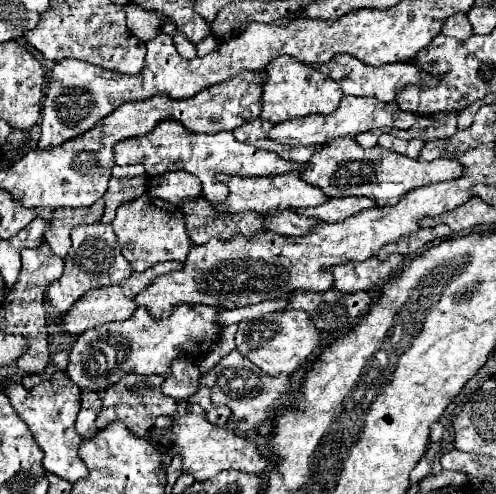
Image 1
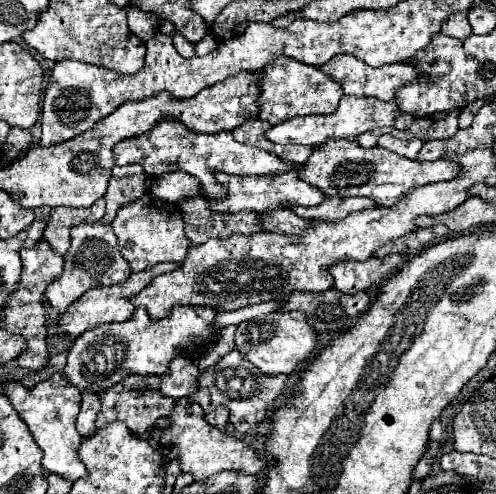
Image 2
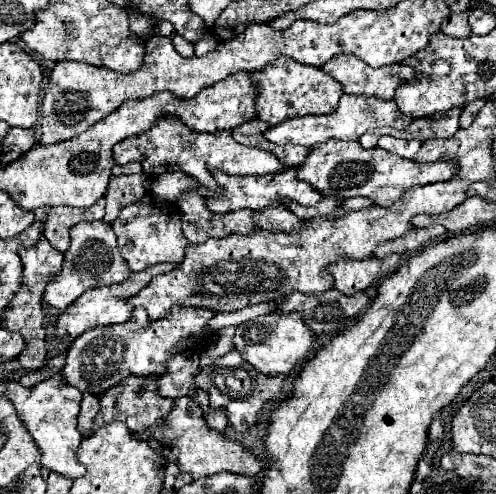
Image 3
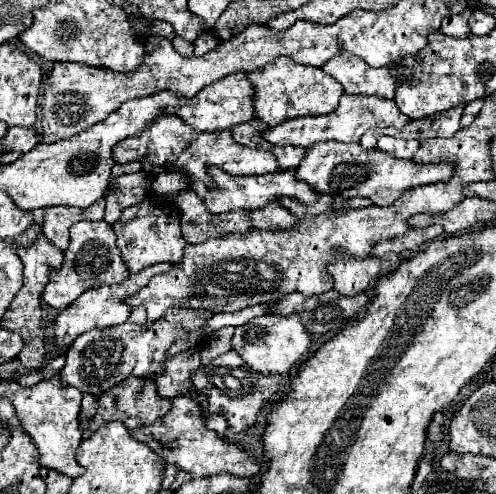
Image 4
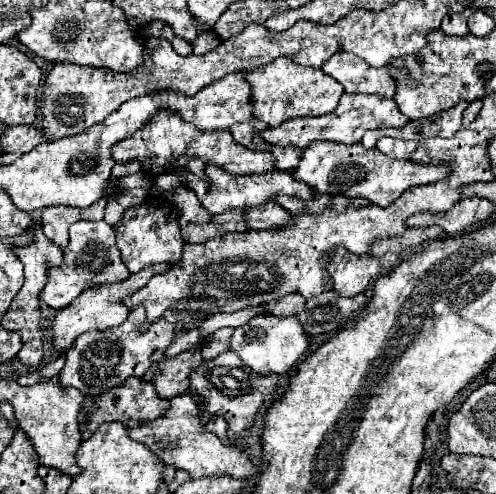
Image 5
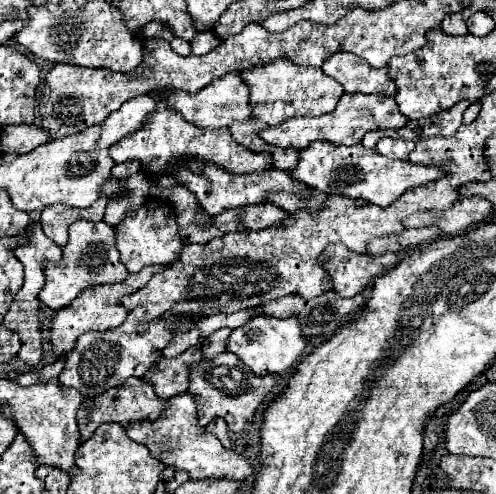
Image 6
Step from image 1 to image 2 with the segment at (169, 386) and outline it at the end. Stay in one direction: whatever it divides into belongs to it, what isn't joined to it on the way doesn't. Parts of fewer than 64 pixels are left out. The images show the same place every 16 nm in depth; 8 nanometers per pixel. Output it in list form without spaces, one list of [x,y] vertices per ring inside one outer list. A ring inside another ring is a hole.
[[[192,354],[176,356],[176,360],[172,360],[170,364],[170,374],[162,378],[160,392],[174,400],[190,398],[198,390],[196,376],[200,376],[200,370],[196,362],[198,358],[192,358]]]

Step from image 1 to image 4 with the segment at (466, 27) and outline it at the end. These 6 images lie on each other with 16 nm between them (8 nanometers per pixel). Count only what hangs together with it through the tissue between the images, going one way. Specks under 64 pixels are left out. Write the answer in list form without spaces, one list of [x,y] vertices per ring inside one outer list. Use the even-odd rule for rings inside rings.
[[[472,8],[464,14],[452,14],[452,16],[446,16],[442,20],[442,32],[444,34],[450,34],[450,36],[456,36],[456,38],[464,38],[470,34],[470,28],[468,28],[468,16],[470,16]]]

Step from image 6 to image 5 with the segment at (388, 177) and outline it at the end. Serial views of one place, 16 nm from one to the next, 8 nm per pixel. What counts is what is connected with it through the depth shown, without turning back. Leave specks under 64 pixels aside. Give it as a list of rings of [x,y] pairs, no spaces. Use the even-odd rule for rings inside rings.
[[[324,142],[312,144],[304,150],[304,156],[296,168],[296,180],[304,180],[308,186],[322,194],[346,196],[346,198],[368,198],[376,206],[390,206],[412,186],[432,184],[446,180],[452,174],[448,164],[416,164],[412,160],[398,160],[384,156],[380,150],[366,150],[362,144],[338,144]]]

